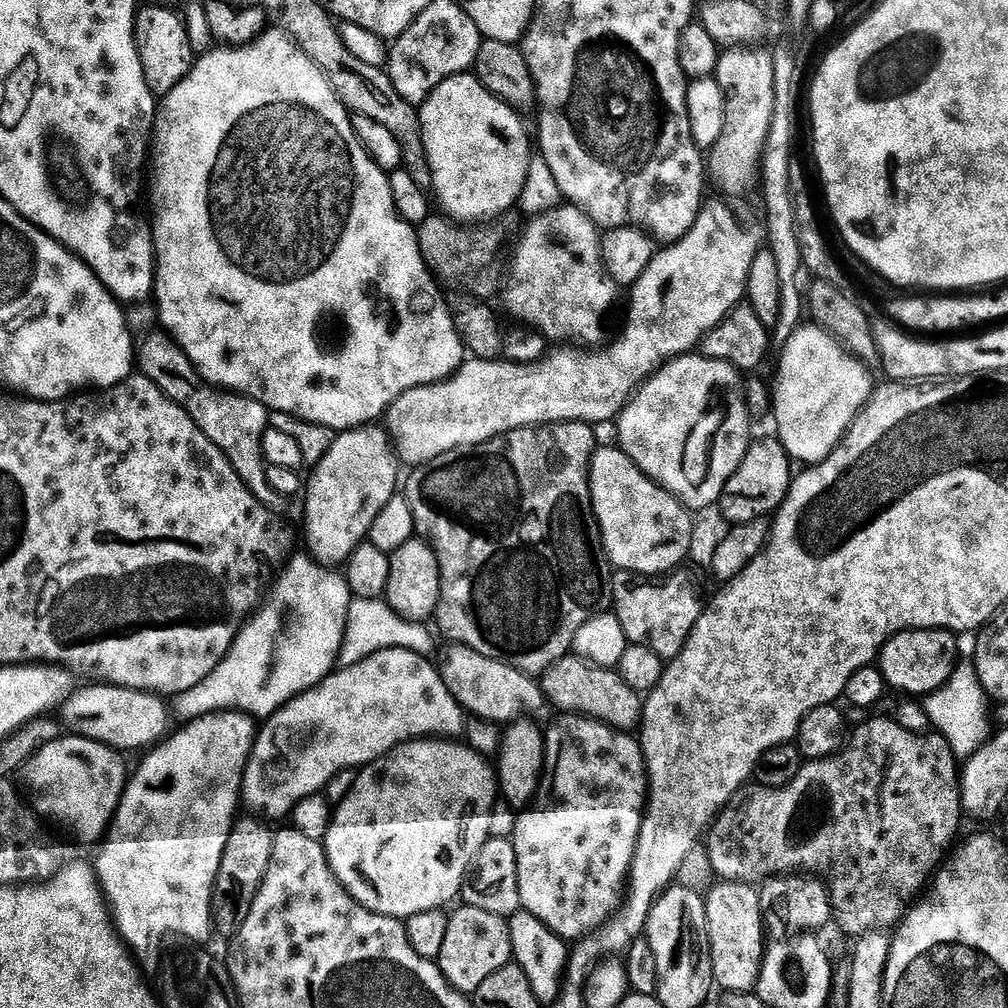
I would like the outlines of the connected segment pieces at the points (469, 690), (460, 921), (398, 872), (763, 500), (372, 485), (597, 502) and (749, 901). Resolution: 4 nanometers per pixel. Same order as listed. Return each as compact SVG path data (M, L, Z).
M452 642L447 647L444 661L439 661L438 671L452 697L467 713L481 720L508 722L519 714L527 713L524 712L527 708L545 707L541 685L533 677L523 676L509 664L486 658L486 654L478 654L478 650L470 650L464 644Z
M460 906L456 913L453 911L449 915L438 963L442 974L459 992L479 993L482 982L486 982L494 970L502 970L502 966L513 960L511 930L505 917L467 906Z
M421 738L400 744L397 748L393 748L388 755L380 757L372 764L365 764L363 768L359 769L357 776L360 777L353 782L352 789L345 794L340 808L338 804L335 809L332 824L328 827L328 834L322 841L324 848L328 851L328 861L336 877L358 903L366 906L372 912L407 921L409 917L422 914L424 911L445 909L455 896L457 899L461 895L466 870L471 866L478 850L482 850L482 846L490 838L490 814L498 799L497 773L494 771L493 765L491 768L484 760L487 759L481 753L468 747L467 743L457 742L452 738Z
M769 434L765 440L753 439L748 445L746 454L734 470L730 482L726 482L724 492L720 495L719 509L728 519L729 525L735 526L754 522L763 516L779 512L780 505L788 496L794 479L793 461L788 451L784 449L784 443L775 435Z
M366 428L341 431L329 452L313 467L308 488L306 484L304 490L305 549L319 566L329 570L343 565L367 539L370 526L398 490L398 460L393 449L368 431Z
M597 447L596 454L592 457L590 487L604 551L617 569L641 574L668 574L679 569L684 559L686 561L689 559L694 527L693 513L671 492L667 492L664 487L651 480L619 447Z
M720 882L717 885L712 893L707 893L704 902L715 987L722 988L725 993L755 993L766 955L766 925L761 893L751 884Z

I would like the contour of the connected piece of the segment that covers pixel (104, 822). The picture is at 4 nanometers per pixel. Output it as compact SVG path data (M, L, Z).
M75 734L61 735L59 740L42 745L22 768L29 790L36 795L35 811L73 828L80 840L103 841L124 795L126 772L124 776L124 764L119 758L104 744Z

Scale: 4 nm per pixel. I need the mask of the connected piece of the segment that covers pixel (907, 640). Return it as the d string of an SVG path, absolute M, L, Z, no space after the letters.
M909 628L906 632L900 632L897 636L891 636L884 647L880 649L878 667L884 676L885 683L889 687L900 688L909 692L912 696L927 698L937 692L952 676L958 663L960 648L956 645L957 633L948 631L947 628Z

